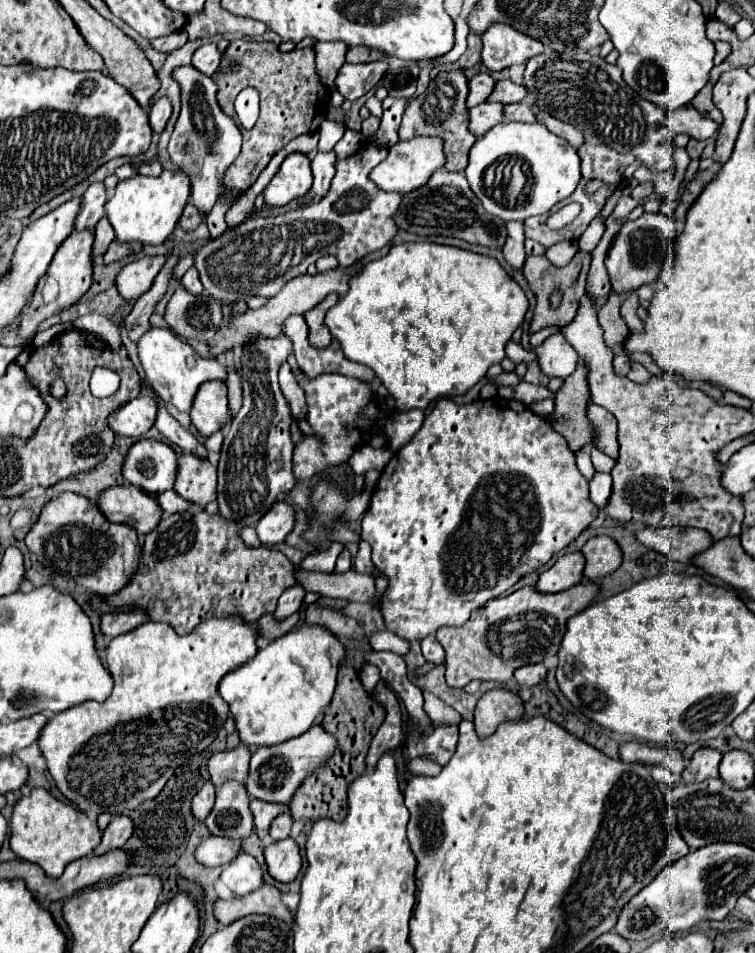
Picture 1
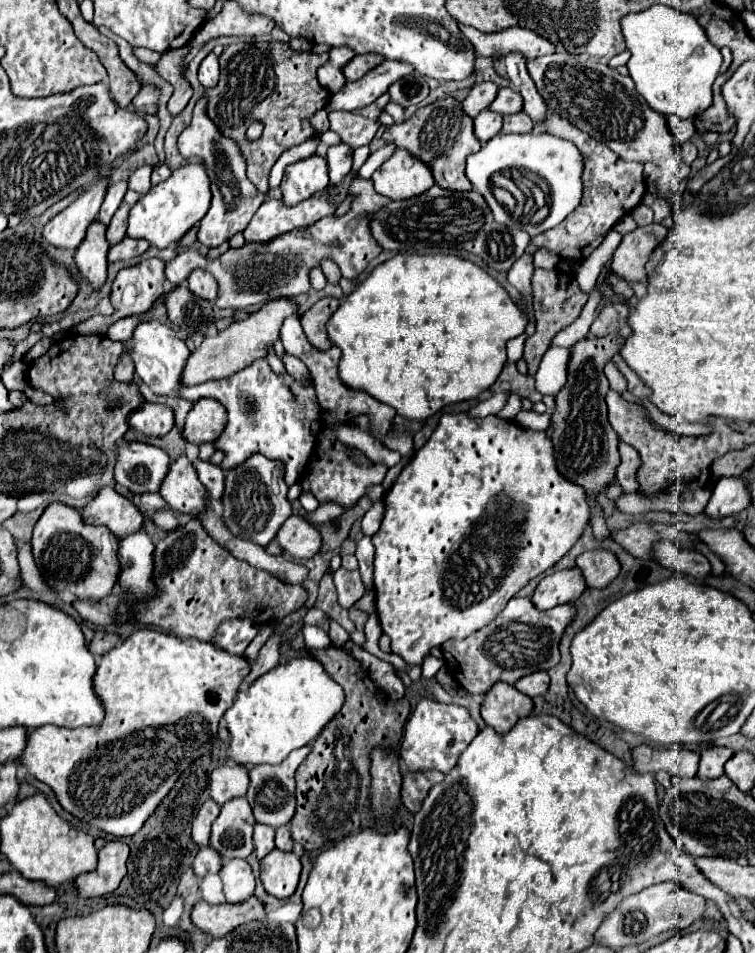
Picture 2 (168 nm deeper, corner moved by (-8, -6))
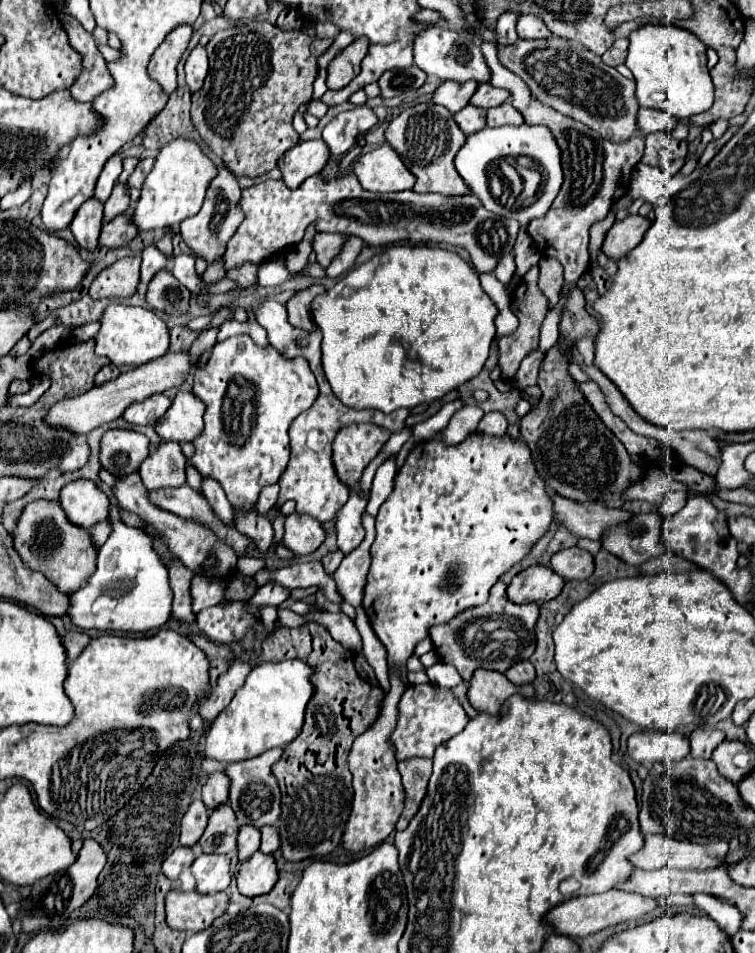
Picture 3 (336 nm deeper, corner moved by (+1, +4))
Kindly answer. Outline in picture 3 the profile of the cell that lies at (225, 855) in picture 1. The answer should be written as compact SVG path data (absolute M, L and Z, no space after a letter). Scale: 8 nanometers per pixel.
M176 848L164 862L162 862L162 868L160 868L160 874L164 874L166 878L170 880L178 880L180 872L190 868L190 862L194 860L194 854L190 848Z

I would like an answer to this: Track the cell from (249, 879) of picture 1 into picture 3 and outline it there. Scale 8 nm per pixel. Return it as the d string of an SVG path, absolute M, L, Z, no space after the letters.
M200 854L190 872L196 878L196 890L200 894L214 894L230 886L230 860L222 854Z

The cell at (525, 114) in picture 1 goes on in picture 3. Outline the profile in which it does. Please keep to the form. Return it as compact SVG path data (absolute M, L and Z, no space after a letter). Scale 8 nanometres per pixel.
M504 102L502 106L496 106L496 108L488 110L486 122L488 122L488 126L504 126L504 124L520 126L520 124L524 124L524 118L510 102Z

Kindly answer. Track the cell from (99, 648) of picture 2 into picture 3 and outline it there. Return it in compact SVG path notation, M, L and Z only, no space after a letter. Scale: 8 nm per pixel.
M74 630L74 632L66 632L62 636L62 646L66 650L66 662L72 662L74 658L78 658L78 654L86 648L86 644L90 642L90 636L86 636L84 632L80 630Z

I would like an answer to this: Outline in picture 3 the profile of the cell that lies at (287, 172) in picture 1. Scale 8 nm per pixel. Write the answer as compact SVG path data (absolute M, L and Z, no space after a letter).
M322 140L298 142L280 160L278 168L288 188L298 188L308 176L318 174L328 162L330 150Z

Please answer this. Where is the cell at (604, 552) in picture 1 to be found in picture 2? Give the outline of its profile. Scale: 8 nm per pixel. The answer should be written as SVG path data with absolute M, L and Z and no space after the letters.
M597 548L583 552L577 558L577 568L583 572L589 588L607 588L615 580L615 576L619 576L621 564L613 552Z

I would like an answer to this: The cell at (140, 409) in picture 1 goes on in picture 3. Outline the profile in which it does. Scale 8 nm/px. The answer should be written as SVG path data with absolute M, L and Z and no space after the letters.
M154 394L142 402L134 402L124 410L124 420L136 426L158 422L158 418L170 408L170 400L164 394Z

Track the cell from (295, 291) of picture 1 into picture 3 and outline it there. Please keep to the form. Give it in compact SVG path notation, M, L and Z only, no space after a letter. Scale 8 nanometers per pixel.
M176 352L176 354L164 354L144 366L138 366L134 370L128 370L124 374L120 374L116 380L110 380L106 382L104 386L98 386L98 388L92 388L88 390L86 394L82 396L76 396L76 398L66 398L66 400L60 400L56 402L44 422L50 426L50 428L62 428L62 430L68 430L72 432L74 436L86 436L90 430L98 428L100 424L108 424L116 418L122 416L122 412L132 404L132 402L142 402L144 398L156 394L156 392L164 392L172 386L180 386L186 378L188 378L188 352Z

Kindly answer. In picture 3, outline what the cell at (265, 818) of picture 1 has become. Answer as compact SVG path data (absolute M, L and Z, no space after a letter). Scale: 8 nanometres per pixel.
M242 826L238 832L238 860L246 860L250 858L256 850L258 850L258 842L260 842L260 830L254 826Z

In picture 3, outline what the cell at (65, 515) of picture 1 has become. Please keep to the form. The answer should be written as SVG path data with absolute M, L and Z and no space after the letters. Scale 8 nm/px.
M46 500L30 502L24 508L14 528L14 550L30 570L42 572L64 594L72 594L78 586L82 586L82 582L86 582L86 578L94 572L98 556L90 542L88 530L72 526L66 514L62 514L58 502Z

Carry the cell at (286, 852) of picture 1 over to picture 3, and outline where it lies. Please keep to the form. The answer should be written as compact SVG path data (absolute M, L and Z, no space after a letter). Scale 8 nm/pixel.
M254 852L248 860L240 862L236 872L236 886L238 892L244 896L262 896L268 894L274 884L278 882L278 870L274 856L266 856L260 852Z

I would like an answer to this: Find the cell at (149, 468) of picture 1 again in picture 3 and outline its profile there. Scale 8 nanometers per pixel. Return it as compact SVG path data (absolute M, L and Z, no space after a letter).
M108 430L100 440L100 464L114 476L132 474L148 454L148 438L134 430Z

